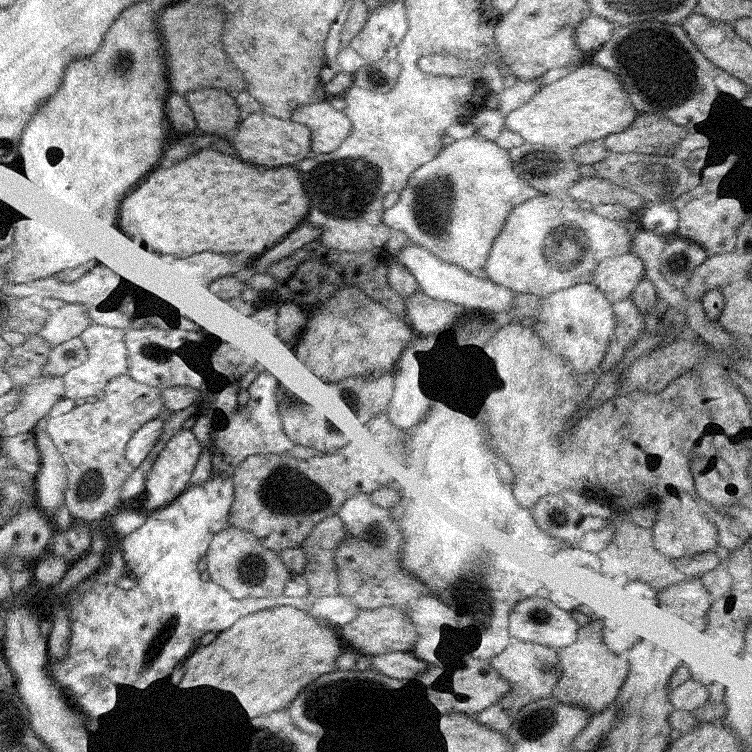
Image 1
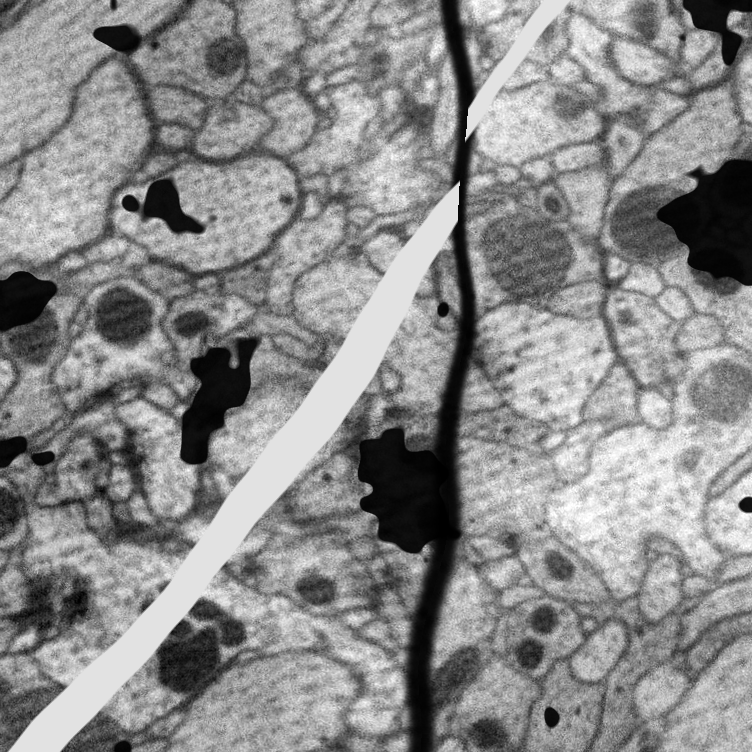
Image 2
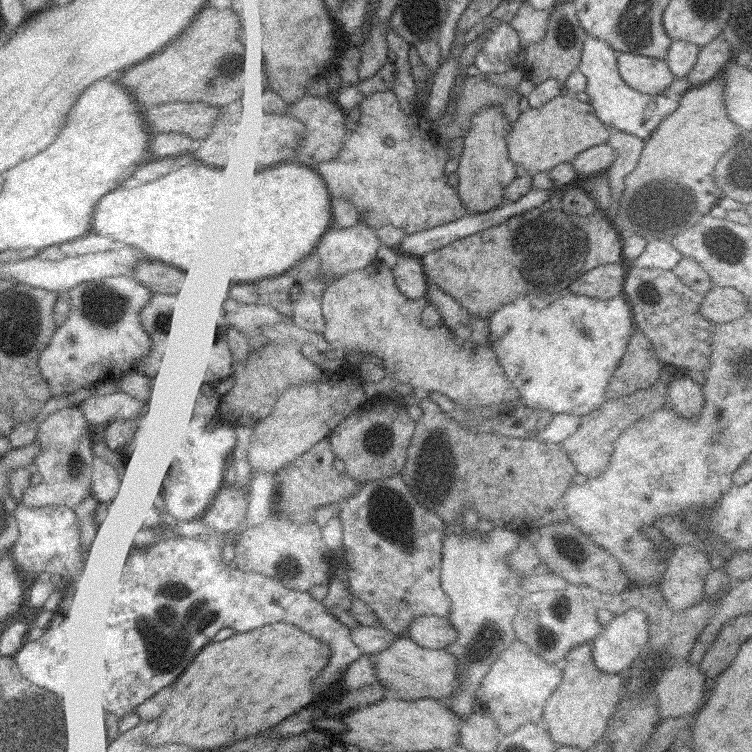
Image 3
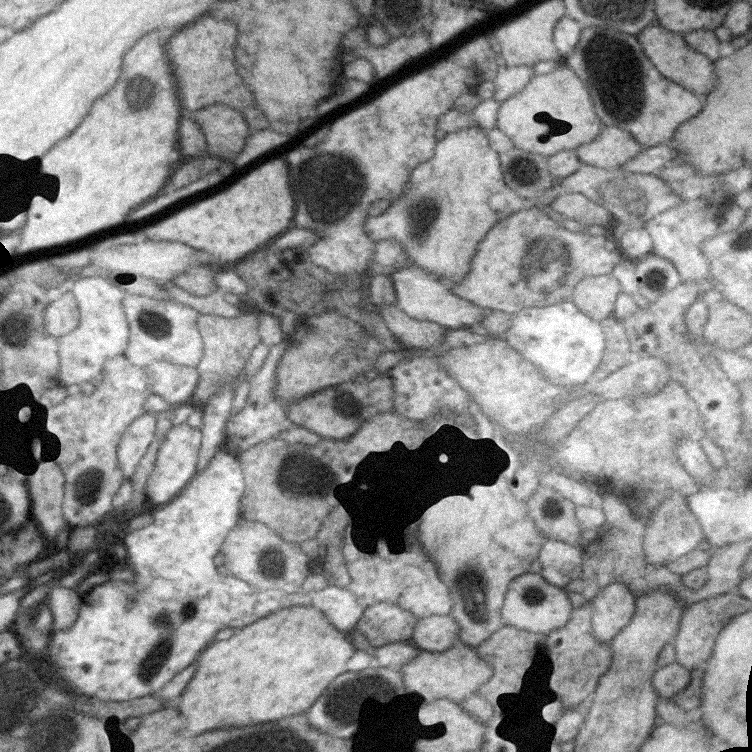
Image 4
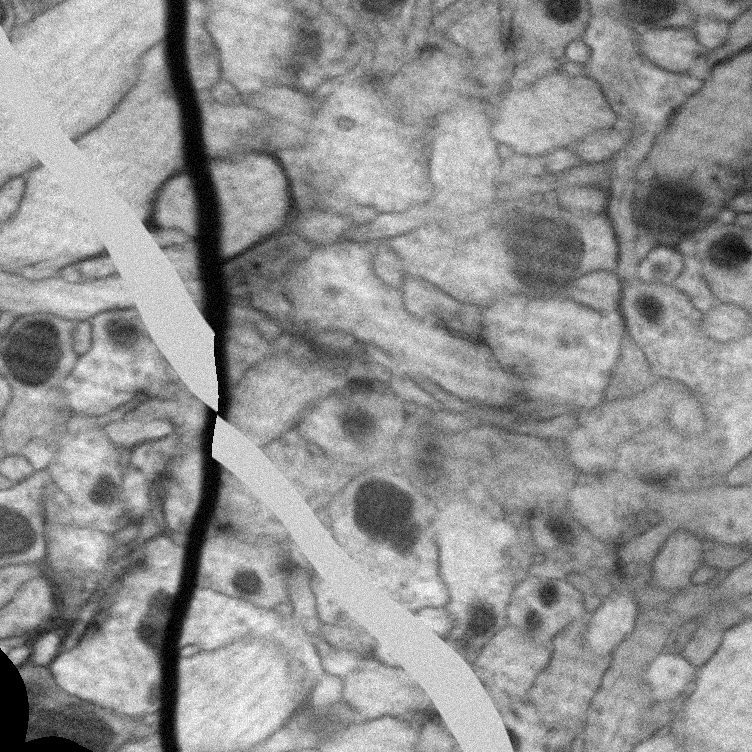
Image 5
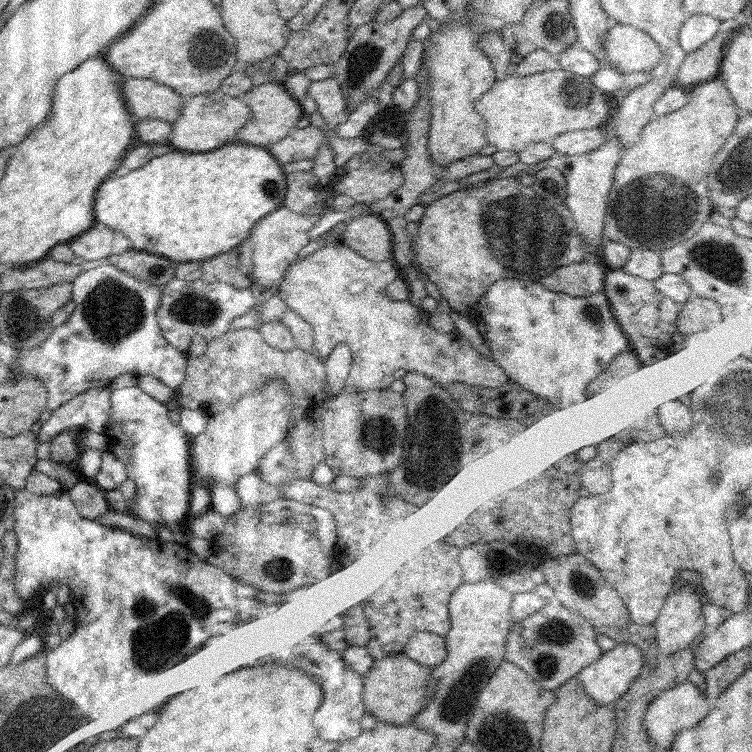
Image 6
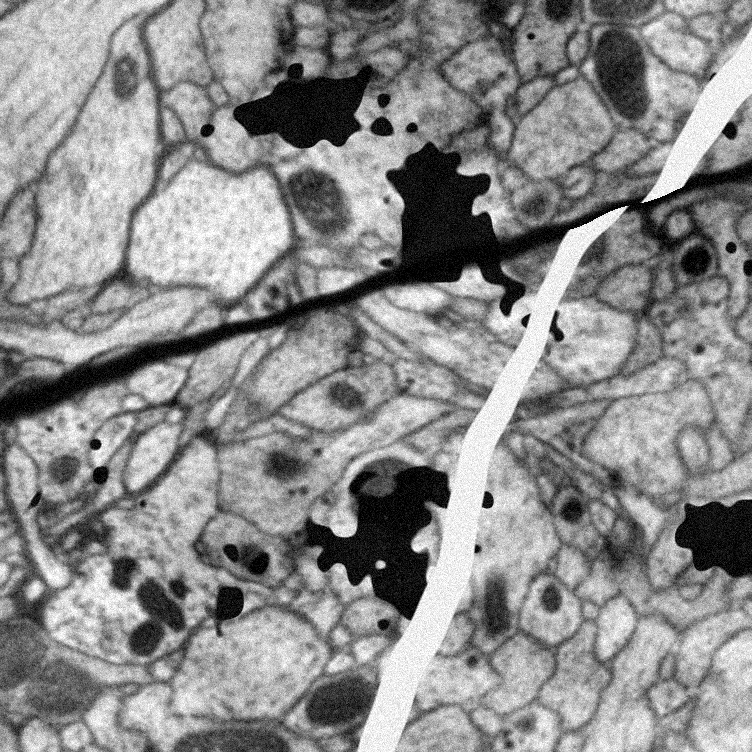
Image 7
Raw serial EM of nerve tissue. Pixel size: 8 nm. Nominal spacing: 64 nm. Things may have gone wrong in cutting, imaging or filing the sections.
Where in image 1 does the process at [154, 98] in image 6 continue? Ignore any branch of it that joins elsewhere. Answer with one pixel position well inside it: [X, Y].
[217, 112]

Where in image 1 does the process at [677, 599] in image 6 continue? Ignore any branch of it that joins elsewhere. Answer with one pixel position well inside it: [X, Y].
[683, 530]

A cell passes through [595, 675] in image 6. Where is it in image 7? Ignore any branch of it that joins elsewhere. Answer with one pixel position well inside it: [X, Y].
[615, 623]

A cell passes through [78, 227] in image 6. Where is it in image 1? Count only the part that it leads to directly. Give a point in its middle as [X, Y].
[109, 124]

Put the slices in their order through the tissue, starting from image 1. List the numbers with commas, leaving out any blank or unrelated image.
1, 4, 7, 5, 3, 2, 6

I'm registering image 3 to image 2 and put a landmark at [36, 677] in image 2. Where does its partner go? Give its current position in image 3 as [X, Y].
[21, 681]

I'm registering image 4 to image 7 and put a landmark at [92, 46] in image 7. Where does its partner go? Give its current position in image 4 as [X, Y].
[98, 67]

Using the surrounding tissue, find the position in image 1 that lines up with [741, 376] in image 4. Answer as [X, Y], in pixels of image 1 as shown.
[750, 368]

